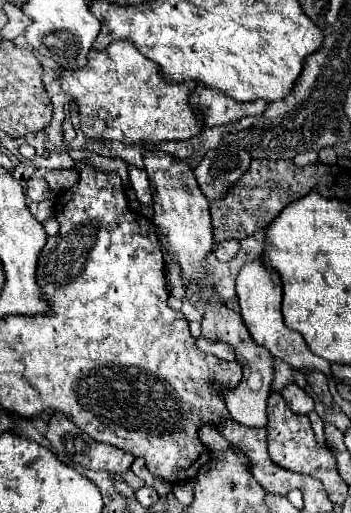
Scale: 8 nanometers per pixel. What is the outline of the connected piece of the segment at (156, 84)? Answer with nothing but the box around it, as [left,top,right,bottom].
[56,40,204,144]

